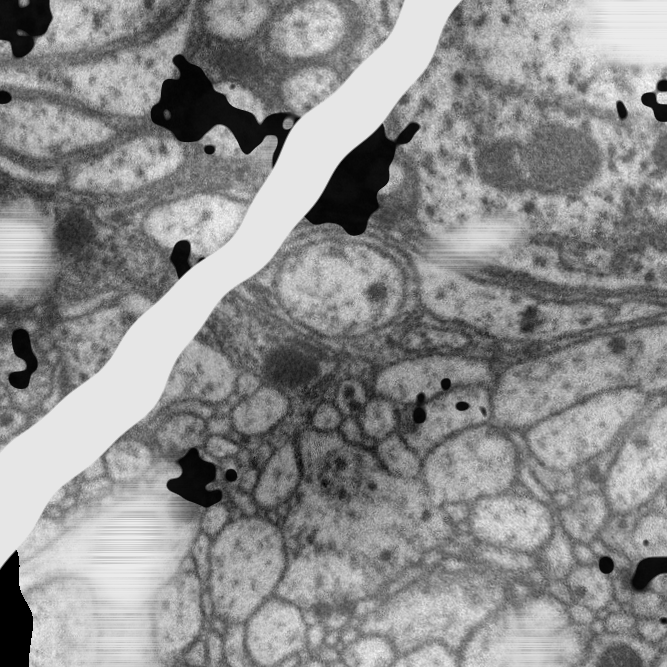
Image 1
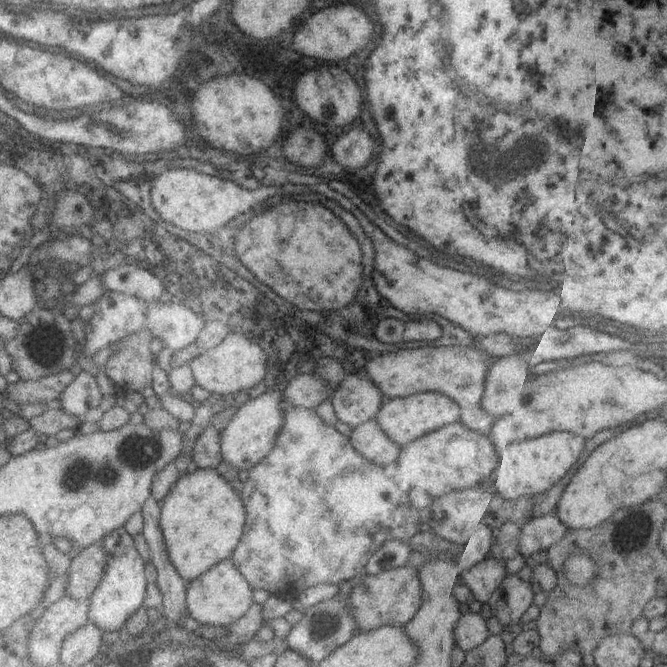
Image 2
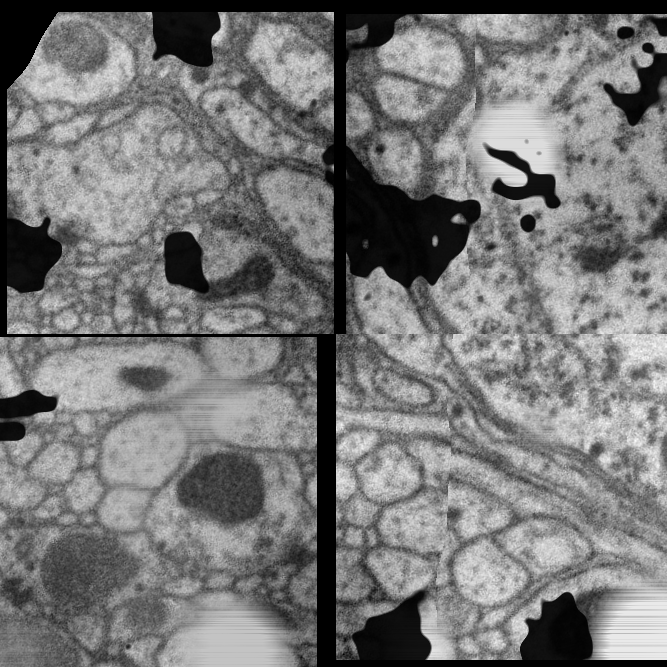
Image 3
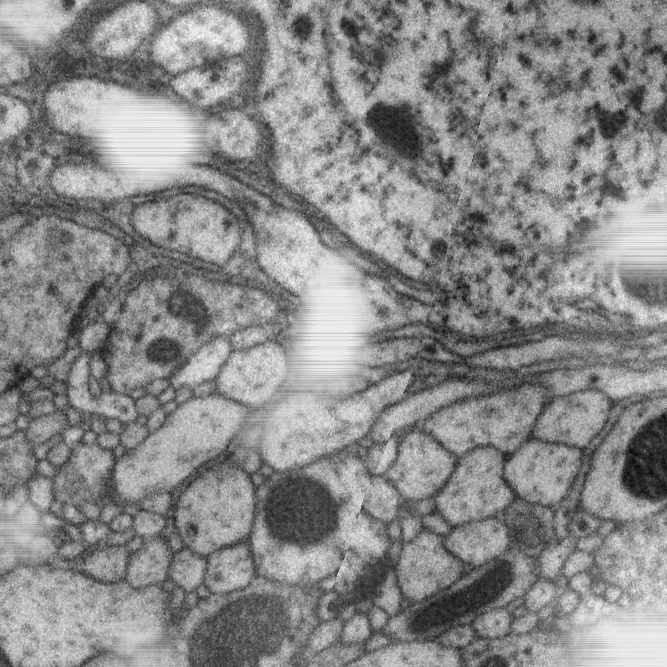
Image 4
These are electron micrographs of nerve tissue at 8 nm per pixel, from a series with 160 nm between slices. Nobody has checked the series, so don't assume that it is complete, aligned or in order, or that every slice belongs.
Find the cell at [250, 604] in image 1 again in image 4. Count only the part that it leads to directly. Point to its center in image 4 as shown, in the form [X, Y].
[218, 509]

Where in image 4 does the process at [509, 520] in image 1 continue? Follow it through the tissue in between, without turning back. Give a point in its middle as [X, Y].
[476, 543]

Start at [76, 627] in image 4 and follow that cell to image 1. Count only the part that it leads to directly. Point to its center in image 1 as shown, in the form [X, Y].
[52, 638]

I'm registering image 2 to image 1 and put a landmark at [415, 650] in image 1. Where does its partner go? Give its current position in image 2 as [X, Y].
[355, 640]

